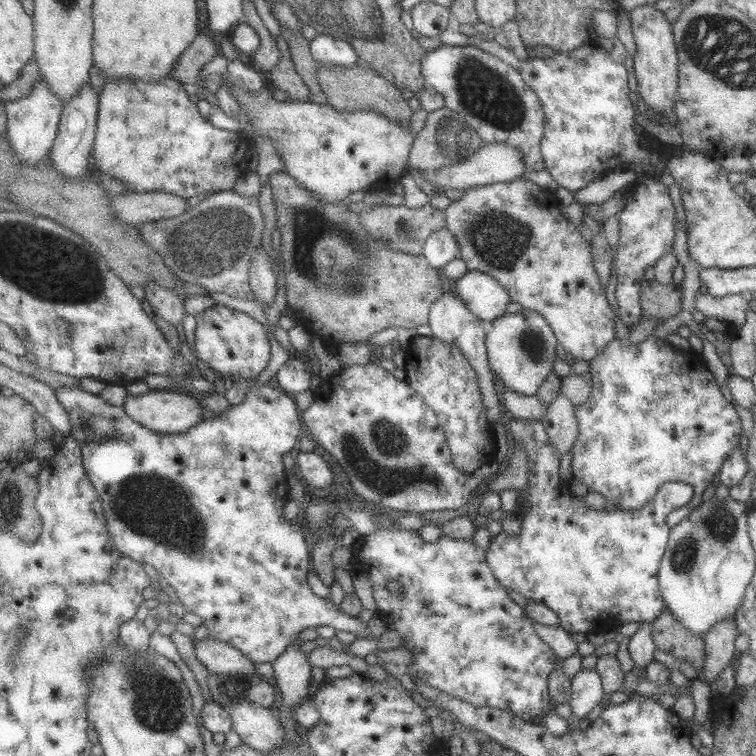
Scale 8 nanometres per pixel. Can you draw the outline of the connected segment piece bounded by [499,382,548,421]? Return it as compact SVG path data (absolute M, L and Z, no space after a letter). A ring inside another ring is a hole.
M503 382L499 385L499 388L502 392L506 410L509 410L514 417L536 421L542 421L546 417L548 405L540 400L537 395L529 397L505 386Z

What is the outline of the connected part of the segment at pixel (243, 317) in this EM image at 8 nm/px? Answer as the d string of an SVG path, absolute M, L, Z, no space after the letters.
M222 304L200 312L196 319L198 327L194 350L198 358L208 362L217 374L245 378L251 383L258 383L265 377L273 359L272 340L268 336L268 328L260 320Z

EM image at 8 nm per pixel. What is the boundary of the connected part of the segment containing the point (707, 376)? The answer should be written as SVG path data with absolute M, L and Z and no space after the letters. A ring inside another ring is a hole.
M654 335L646 337L643 342L637 344L630 342L628 338L615 338L609 342L600 355L596 355L596 357L589 361L589 364L593 386L592 395L588 397L588 400L584 404L574 407L579 431L576 442L571 448L572 456L574 456L574 459L572 459L573 480L587 485L589 492L602 494L607 502L614 502L618 509L630 511L642 509L648 502L651 502L659 493L662 484L668 482L688 484L693 488L693 498L690 500L690 503L674 510L667 518L668 527L677 526L682 520L686 519L686 516L690 515L690 512L694 508L703 503L702 496L704 491L713 482L714 476L721 472L722 463L726 462L728 455L732 454L732 451L740 444L742 423L740 422L740 417L738 417L736 407L724 397L720 390L720 385L718 385L716 378L710 374L710 370L706 368L706 364L704 366L700 364L700 370L698 370L698 368L695 368L693 358L690 354L680 351L679 348L669 343L668 340L658 339Z

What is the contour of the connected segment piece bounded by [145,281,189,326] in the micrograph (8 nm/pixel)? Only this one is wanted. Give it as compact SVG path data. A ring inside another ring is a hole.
M151 281L145 288L154 312L175 326L182 326L188 312L184 298L175 291Z

